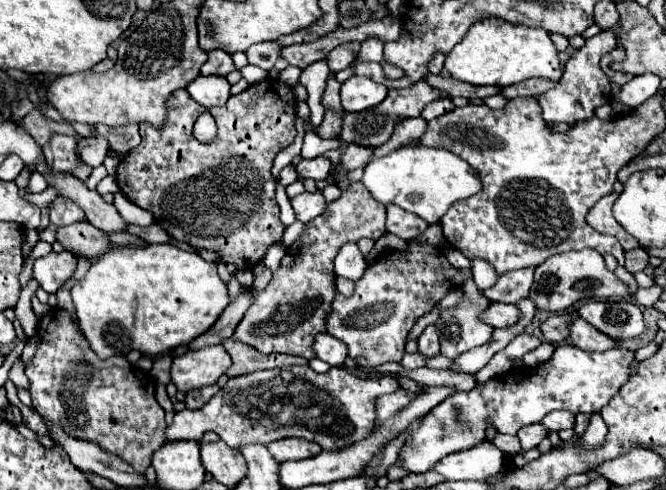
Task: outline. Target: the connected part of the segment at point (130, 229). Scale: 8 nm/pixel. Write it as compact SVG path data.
M126 225L126 233L136 235L146 243L168 243L168 239L170 239L170 235L166 231L162 231L162 227L158 227L158 225L150 225L150 227Z

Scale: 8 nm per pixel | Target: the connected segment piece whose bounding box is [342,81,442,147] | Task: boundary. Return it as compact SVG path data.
M418 81L408 89L390 89L388 97L376 105L374 109L366 109L360 113L344 113L344 123L342 123L342 139L346 139L346 143L358 143L360 147L380 147L382 143L386 143L392 133L394 127L410 117L418 117L420 111L434 99L442 97L442 91L430 87L426 81Z

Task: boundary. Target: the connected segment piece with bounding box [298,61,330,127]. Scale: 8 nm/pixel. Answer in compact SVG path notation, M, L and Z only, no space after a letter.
M318 61L306 69L302 69L302 75L298 79L300 85L306 87L308 91L308 105L310 105L310 111L312 111L312 125L318 127L324 119L324 107L322 107L322 93L324 93L324 87L326 87L326 79L328 79L330 71L326 67L324 61Z

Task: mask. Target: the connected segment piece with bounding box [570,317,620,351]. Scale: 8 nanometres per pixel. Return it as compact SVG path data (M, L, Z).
M578 317L572 323L570 339L574 341L576 347L580 347L584 351L606 351L606 349L614 349L620 345L620 343L614 343L614 339L606 339L606 335L602 335L602 331L594 331L594 327L590 327L590 323L582 321L582 317Z

